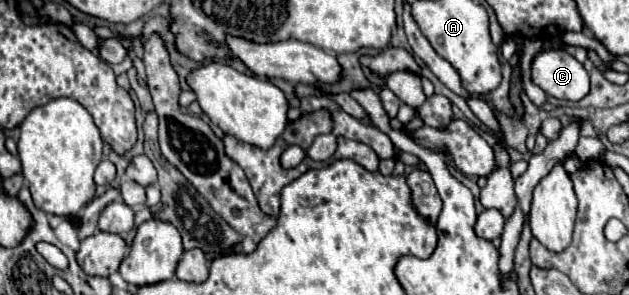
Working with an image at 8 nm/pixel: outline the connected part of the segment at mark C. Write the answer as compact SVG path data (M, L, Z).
M563 49L539 53L531 63L531 79L555 99L579 101L589 93L589 73Z

